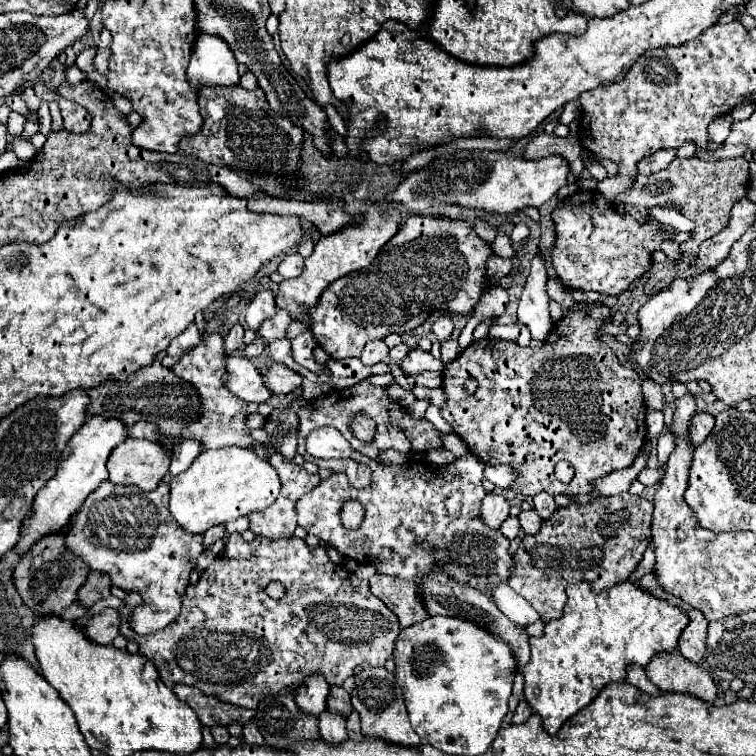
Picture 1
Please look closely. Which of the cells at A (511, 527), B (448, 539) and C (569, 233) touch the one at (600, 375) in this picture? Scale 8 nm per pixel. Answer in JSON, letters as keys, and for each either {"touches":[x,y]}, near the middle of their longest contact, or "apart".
{"A":"apart","B":{"touches":[478,457]},"C":{"touches":[561,284]}}

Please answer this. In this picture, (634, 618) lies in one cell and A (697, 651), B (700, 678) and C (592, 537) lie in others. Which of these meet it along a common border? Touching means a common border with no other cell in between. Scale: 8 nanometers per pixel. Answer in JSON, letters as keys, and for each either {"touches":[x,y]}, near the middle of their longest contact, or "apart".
{"A":{"touches":[682,630]},"B":{"touches":[659,654]},"C":{"touches":[589,590]}}

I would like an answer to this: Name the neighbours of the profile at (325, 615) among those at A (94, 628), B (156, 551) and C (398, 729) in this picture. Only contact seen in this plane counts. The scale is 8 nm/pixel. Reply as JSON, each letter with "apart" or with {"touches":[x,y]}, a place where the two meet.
{"A":{"touches":[119,621]},"B":{"touches":[163,627]},"C":{"touches":[372,666]}}

